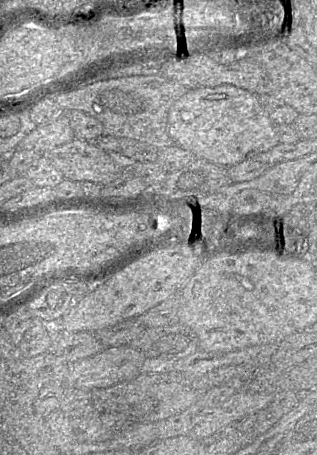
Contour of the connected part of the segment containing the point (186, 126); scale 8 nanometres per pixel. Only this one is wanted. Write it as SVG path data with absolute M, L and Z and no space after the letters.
M231 84L189 89L173 103L168 112L167 131L174 143L189 150L197 158L223 167L232 167L248 156L266 152L279 144L275 124L264 110L257 94Z

